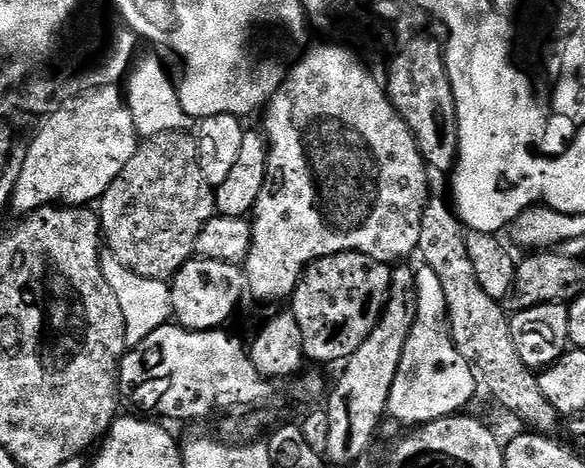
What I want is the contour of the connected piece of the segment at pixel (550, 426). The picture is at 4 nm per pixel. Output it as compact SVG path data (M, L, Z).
M435 197L428 198L427 207L423 210L421 217L421 239L419 241L418 258L423 258L422 262L441 281L441 289L445 293L447 302L447 326L451 332L451 340L455 343L455 348L469 361L469 365L475 371L475 382L480 388L483 387L508 411L511 415L516 415L524 423L528 432L536 435L554 436L555 430L559 427L561 416L549 401L545 401L545 393L541 393L539 377L536 372L521 361L517 354L517 349L513 346L513 337L511 336L511 321L508 312L502 311L500 304L485 289L481 289L481 284L477 282L477 277L473 273L473 265L469 261L469 249L467 248L467 235L465 228L459 221L458 215L450 206L447 207L441 200Z

